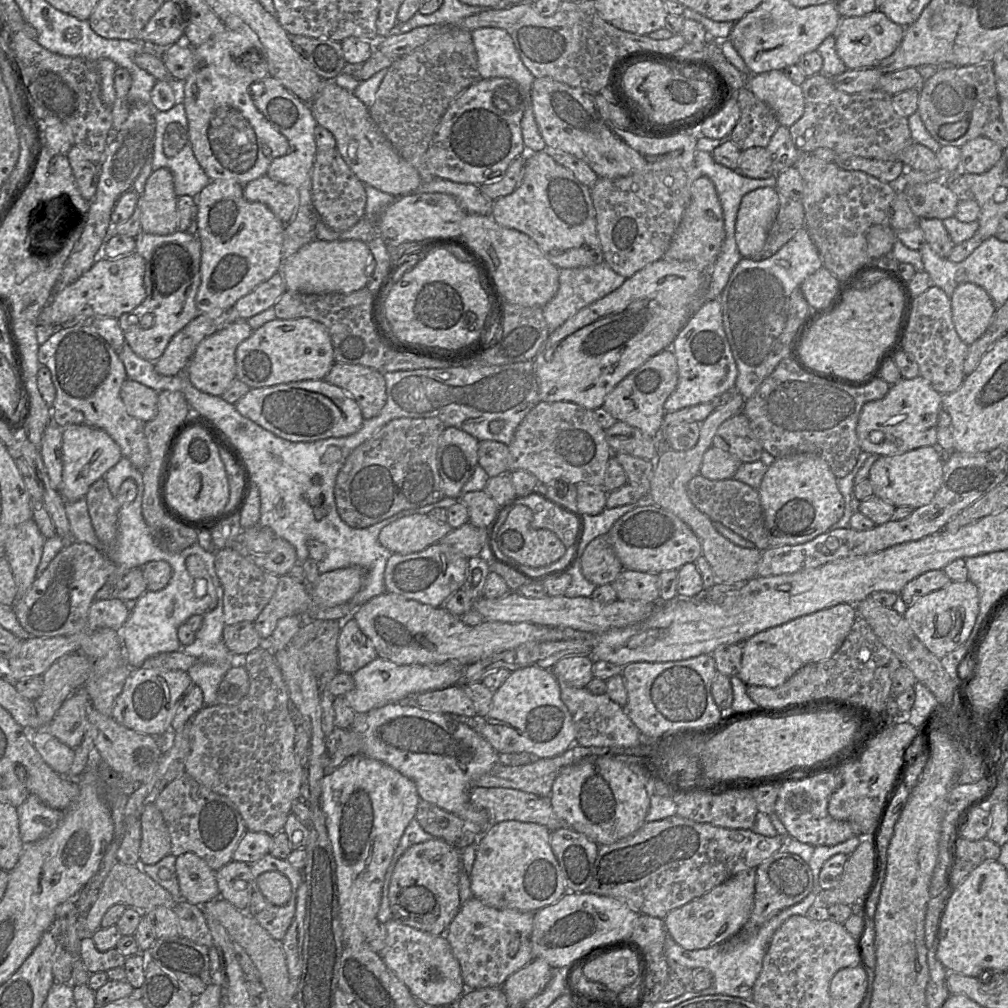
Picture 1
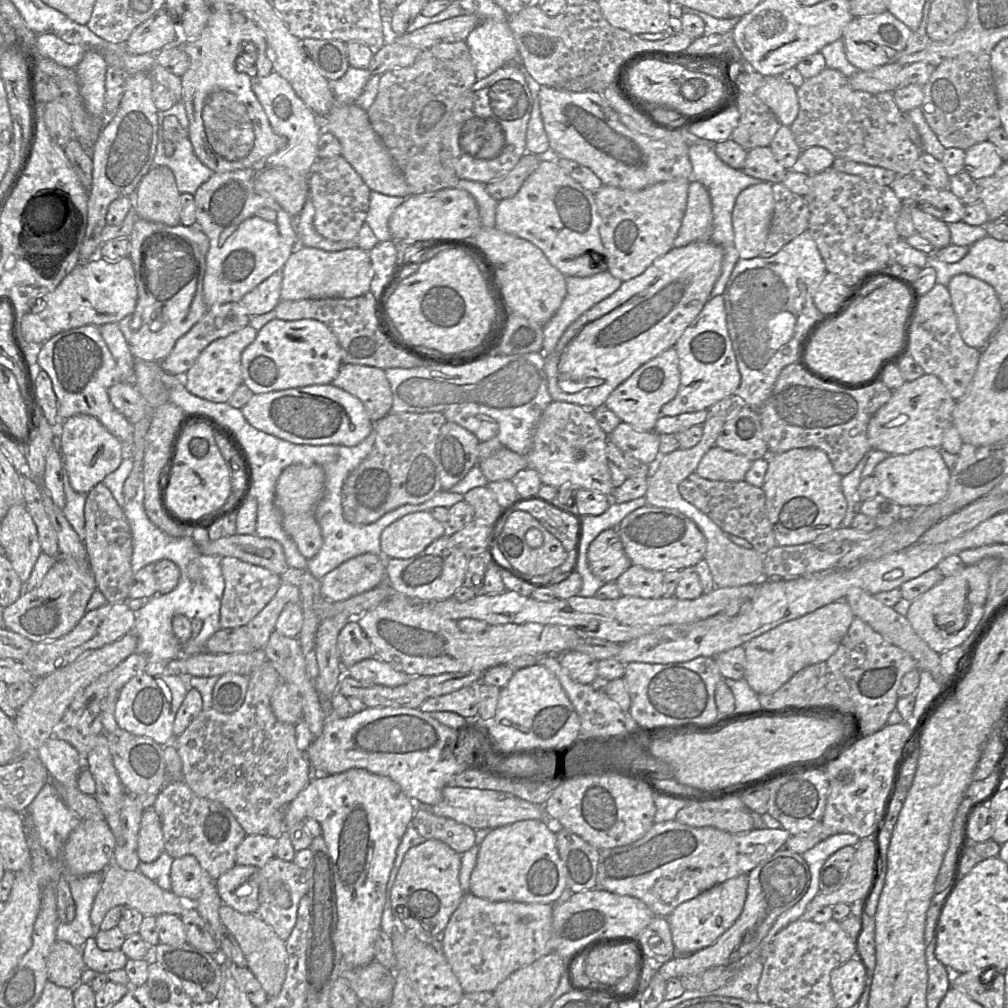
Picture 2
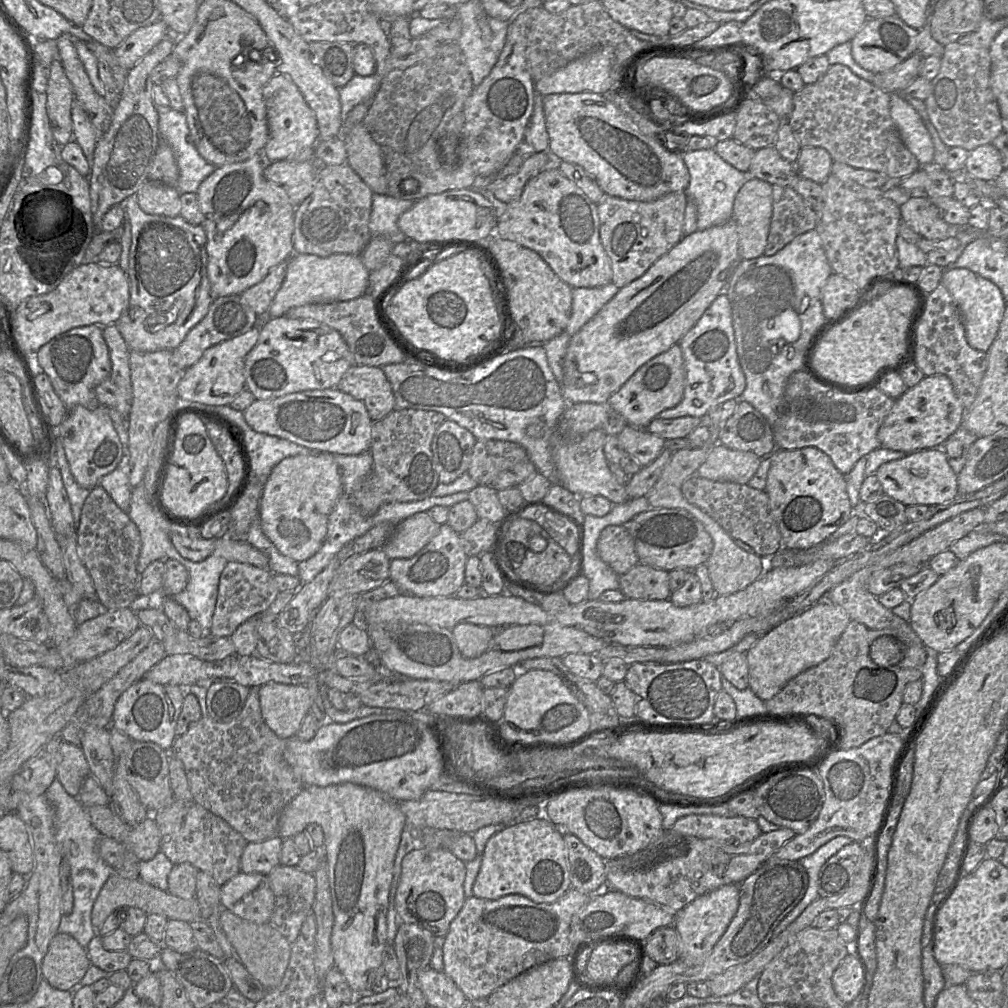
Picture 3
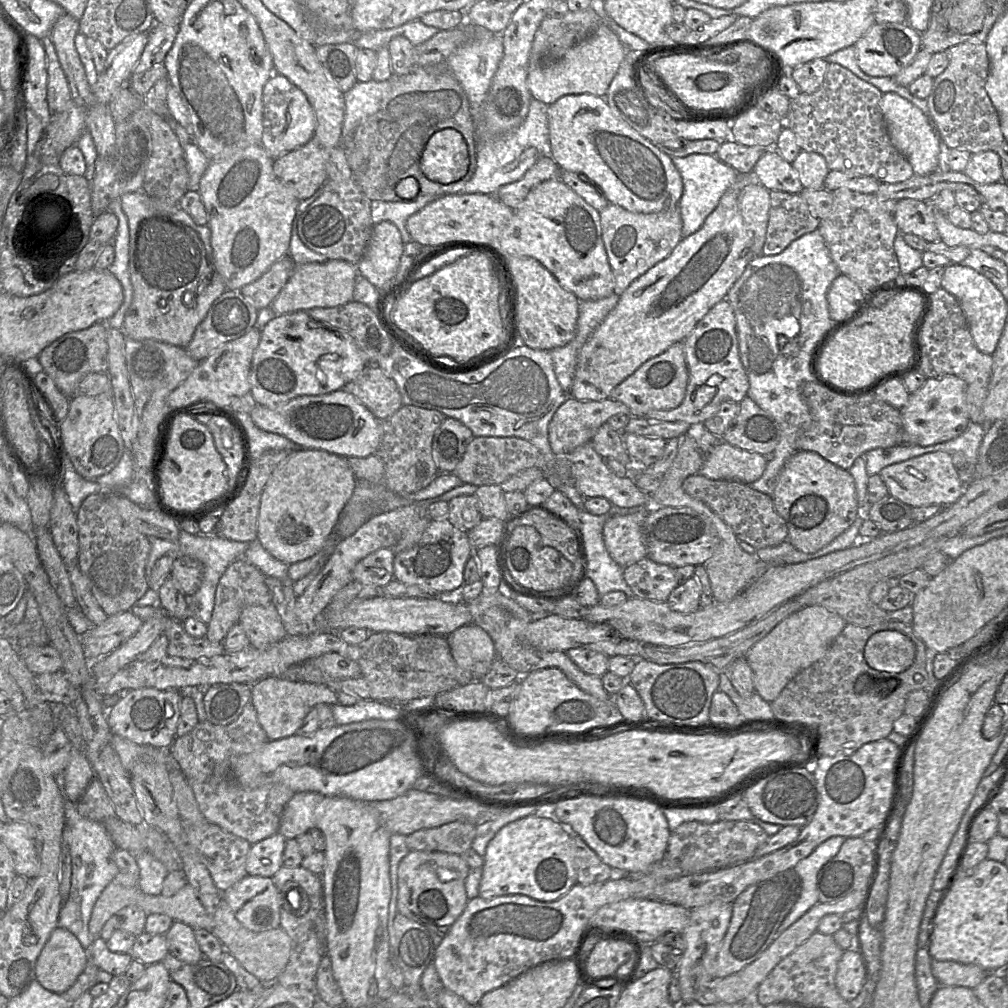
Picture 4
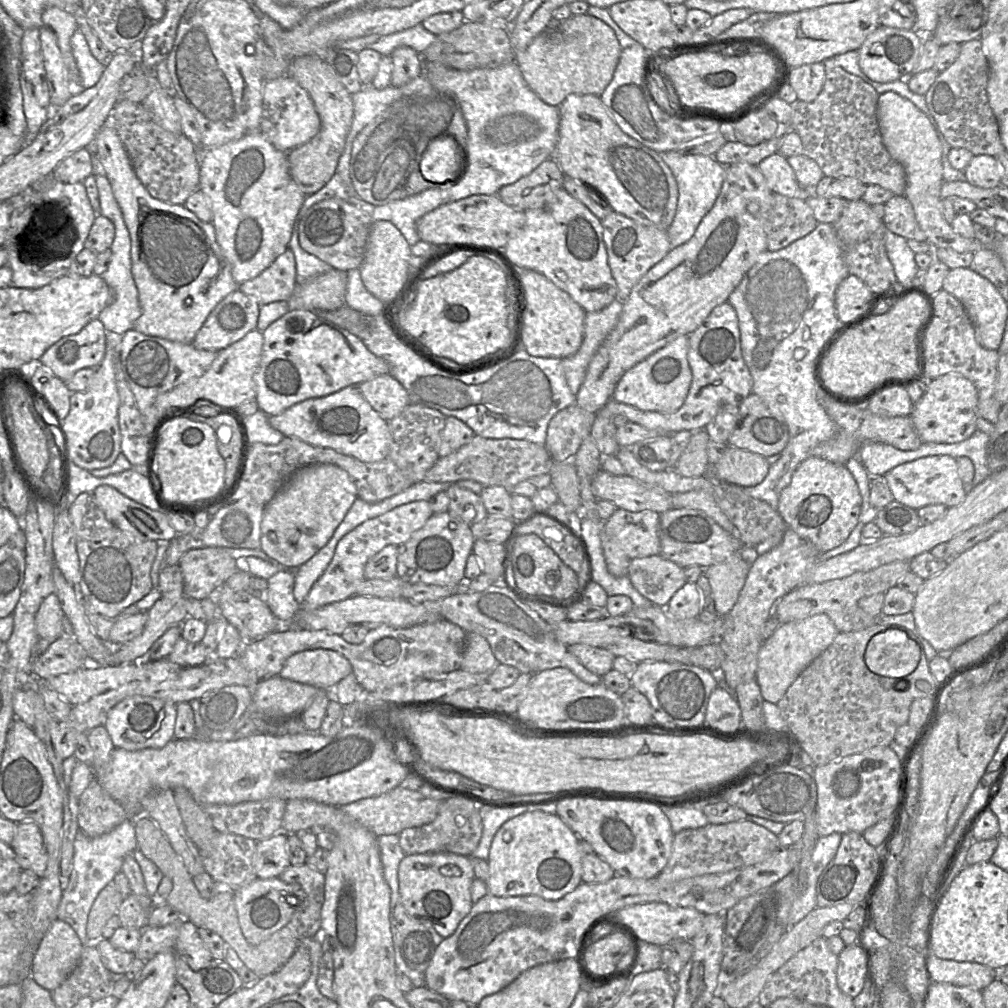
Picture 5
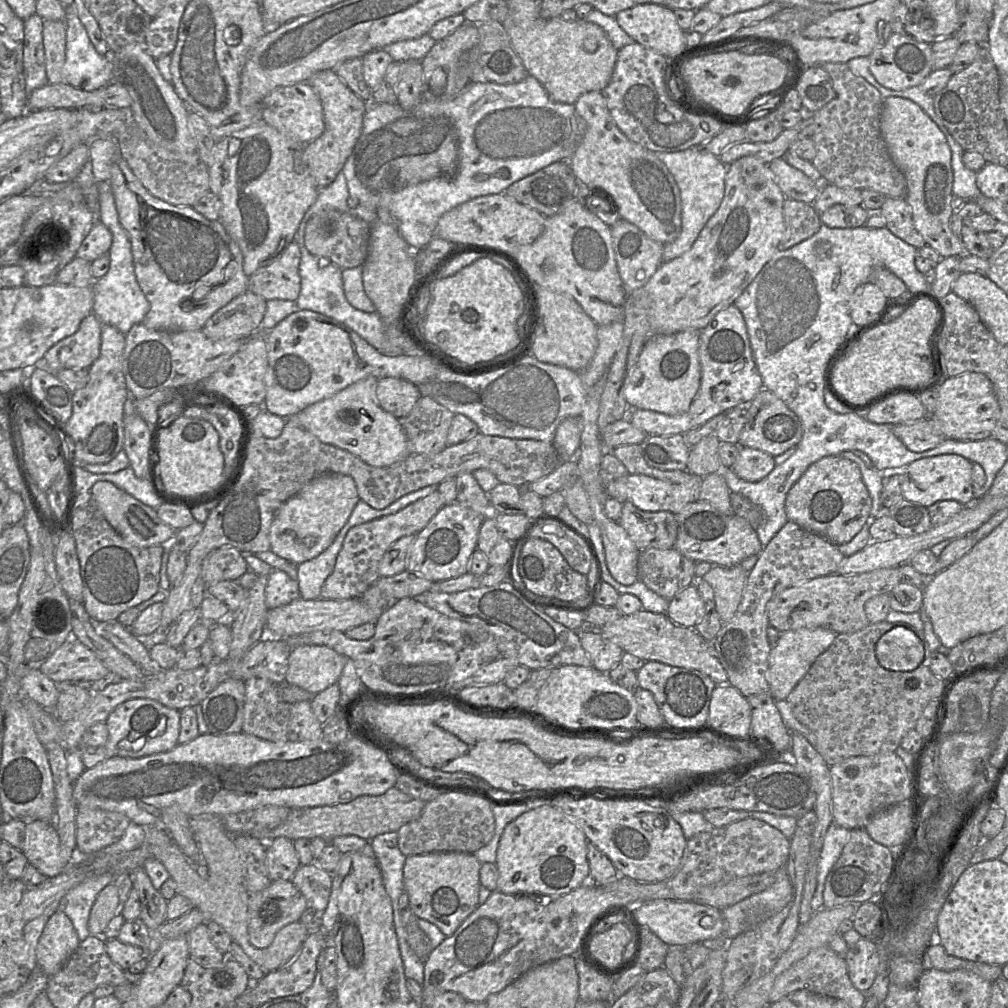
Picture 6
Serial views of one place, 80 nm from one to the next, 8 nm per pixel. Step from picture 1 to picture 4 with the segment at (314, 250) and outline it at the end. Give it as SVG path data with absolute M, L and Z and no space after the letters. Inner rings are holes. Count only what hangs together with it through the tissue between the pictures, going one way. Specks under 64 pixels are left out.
M328 259L325 263L296 265L288 282L275 297L271 307L277 315L308 311L313 308L330 308L353 301L357 265L345 260Z

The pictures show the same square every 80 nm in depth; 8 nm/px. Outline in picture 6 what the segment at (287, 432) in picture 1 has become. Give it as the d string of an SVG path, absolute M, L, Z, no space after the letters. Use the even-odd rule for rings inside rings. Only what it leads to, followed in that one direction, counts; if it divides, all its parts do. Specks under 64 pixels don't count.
M368 376L291 417L320 441L345 450L368 465L390 466L404 459L409 450L400 420L385 411L378 403L377 383L378 378Z

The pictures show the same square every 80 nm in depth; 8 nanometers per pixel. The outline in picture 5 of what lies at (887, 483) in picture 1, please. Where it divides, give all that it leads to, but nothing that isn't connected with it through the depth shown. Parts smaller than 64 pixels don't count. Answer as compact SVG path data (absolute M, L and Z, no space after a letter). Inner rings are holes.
M949 455L921 457L896 466L884 475L894 499L918 510L932 504L952 507L965 500L967 491L959 473L956 458Z

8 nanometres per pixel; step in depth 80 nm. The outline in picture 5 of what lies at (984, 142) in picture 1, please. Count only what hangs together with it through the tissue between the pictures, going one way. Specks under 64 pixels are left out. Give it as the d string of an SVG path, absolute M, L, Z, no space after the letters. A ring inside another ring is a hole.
M975 155L964 169L964 175L970 184L991 189L1001 185L1004 167L994 156Z

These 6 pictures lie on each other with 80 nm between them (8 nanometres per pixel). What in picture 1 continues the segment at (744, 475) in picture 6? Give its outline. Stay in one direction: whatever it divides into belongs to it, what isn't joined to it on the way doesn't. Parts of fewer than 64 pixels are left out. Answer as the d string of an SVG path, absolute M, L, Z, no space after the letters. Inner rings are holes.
M711 446L704 453L700 475L709 480L731 479L741 464L735 456Z

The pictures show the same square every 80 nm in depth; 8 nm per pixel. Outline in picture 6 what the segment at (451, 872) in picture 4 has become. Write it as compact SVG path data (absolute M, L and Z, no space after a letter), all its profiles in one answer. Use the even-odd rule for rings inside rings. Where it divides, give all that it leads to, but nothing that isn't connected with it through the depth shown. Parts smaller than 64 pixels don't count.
M435 852L407 856L403 869L404 890L416 917L436 925L447 937L478 906L481 863L473 854L462 852Z

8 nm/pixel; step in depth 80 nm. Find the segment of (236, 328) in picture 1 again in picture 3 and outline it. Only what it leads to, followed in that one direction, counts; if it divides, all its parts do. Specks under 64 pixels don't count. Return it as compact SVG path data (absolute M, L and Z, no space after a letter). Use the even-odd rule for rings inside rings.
M253 327L243 335L208 348L194 365L183 372L177 387L179 399L203 405L230 405L246 389L245 358L257 344L259 333L259 329Z

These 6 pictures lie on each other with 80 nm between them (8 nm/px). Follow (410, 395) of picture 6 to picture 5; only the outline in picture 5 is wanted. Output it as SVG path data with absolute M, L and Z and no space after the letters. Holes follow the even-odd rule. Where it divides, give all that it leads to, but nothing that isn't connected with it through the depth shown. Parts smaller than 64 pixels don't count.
M390 374L362 382L358 388L372 408L387 421L398 416L410 404L406 389Z

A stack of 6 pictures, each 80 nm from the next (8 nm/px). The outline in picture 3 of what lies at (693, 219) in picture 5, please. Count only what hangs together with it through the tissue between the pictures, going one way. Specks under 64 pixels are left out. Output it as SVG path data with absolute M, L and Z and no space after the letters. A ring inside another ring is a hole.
M702 149L680 154L688 168L690 180L685 190L687 199L697 208L697 231L722 225L732 219L735 198L751 177L724 161L714 149Z

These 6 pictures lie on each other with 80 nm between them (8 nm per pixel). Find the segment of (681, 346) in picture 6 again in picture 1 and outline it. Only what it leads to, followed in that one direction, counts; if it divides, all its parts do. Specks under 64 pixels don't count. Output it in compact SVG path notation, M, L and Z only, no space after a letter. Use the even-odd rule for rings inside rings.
M665 349L648 359L628 374L605 397L603 407L617 421L639 429L644 435L655 437L662 429L665 415L664 403L675 391L678 383L678 365L671 349Z

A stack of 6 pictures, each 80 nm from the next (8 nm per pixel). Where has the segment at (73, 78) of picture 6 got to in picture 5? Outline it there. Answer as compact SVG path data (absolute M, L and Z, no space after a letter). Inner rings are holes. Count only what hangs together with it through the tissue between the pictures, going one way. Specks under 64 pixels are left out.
M77 29L71 37L71 48L79 74L79 86L83 89L93 87L104 72L105 64L99 62L91 53L83 33Z

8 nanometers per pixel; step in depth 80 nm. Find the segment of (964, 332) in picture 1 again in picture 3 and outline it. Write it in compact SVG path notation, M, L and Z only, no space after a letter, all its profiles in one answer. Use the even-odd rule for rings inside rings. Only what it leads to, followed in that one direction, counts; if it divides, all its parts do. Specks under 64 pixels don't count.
M967 268L944 269L941 283L959 308L968 344L976 350L987 352L997 336L1006 308L1000 289Z

